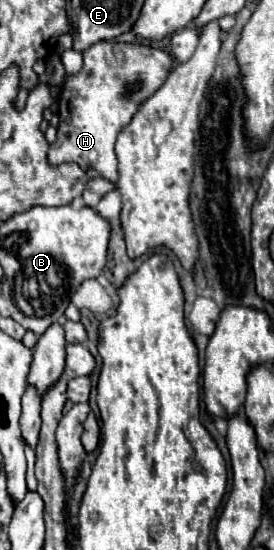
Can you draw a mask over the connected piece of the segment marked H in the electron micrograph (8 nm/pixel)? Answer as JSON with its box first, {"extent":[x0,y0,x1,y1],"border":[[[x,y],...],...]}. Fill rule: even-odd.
{"extent":[48,42,172,184],"border":[[[98,42],[86,48],[84,52],[84,66],[80,72],[70,74],[58,96],[58,138],[54,144],[50,144],[48,152],[48,162],[52,166],[64,164],[64,162],[76,162],[82,170],[94,168],[100,172],[102,178],[110,180],[112,184],[118,182],[118,160],[114,154],[114,144],[116,136],[120,134],[126,124],[134,118],[134,112],[164,84],[168,72],[172,68],[172,58],[168,52],[160,48],[152,48],[146,44],[132,44],[132,42]]]}

